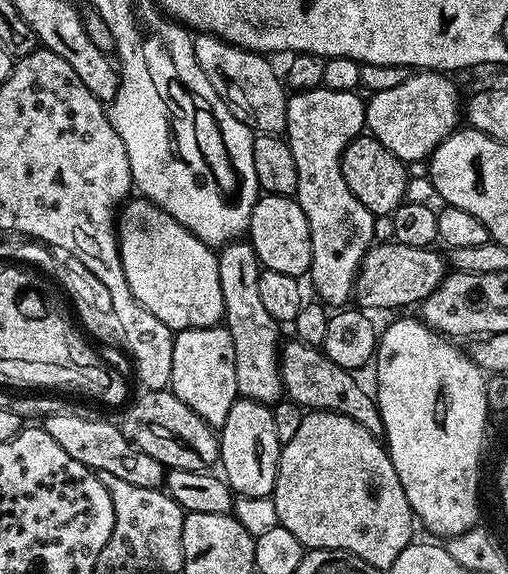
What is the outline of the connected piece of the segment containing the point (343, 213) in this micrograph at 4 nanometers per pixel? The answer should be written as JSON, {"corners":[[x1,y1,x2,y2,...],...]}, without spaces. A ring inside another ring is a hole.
{"corners":[[321,85,315,90,301,90,292,93,287,100,287,128,285,137,289,148,293,152,293,160,297,164,297,188,295,189,293,197,296,202,301,204,301,212,305,212,305,220,309,220,309,236,311,237,311,269,309,271,309,279,311,278,312,284,315,285,316,292,319,293,319,295,317,295,318,301,331,308,343,308,352,301,355,293,355,275,359,273,361,260,366,256,367,251,371,249,373,243,376,241,376,215,371,214,369,208,365,208,365,204,361,204,361,200,357,200,357,196,353,196,353,192,349,192,349,184,345,184,345,176,341,172,341,160,343,159,345,148,354,138,360,137,360,135,364,133,367,125,367,108,364,99,362,97,359,99,359,96,360,95,353,90,349,92,333,92]]}

